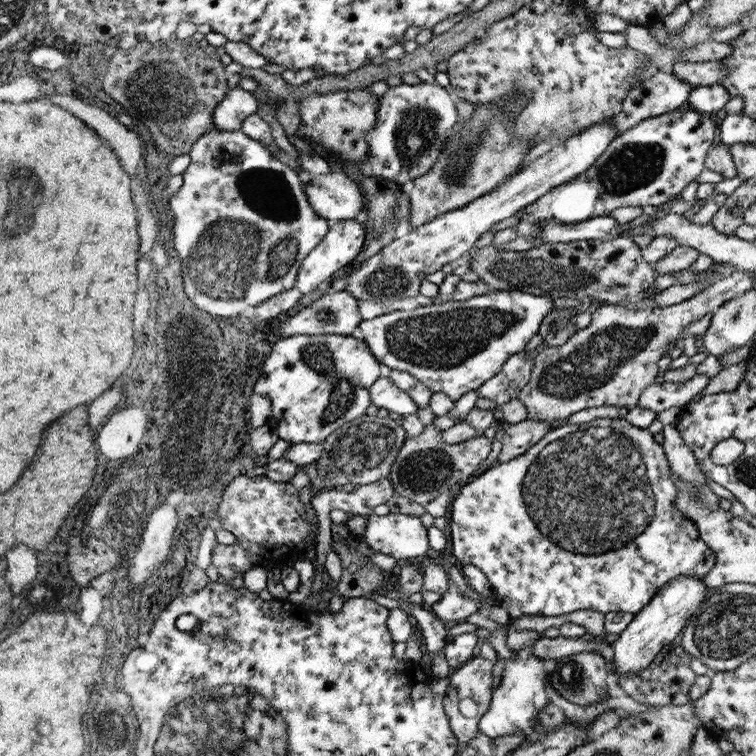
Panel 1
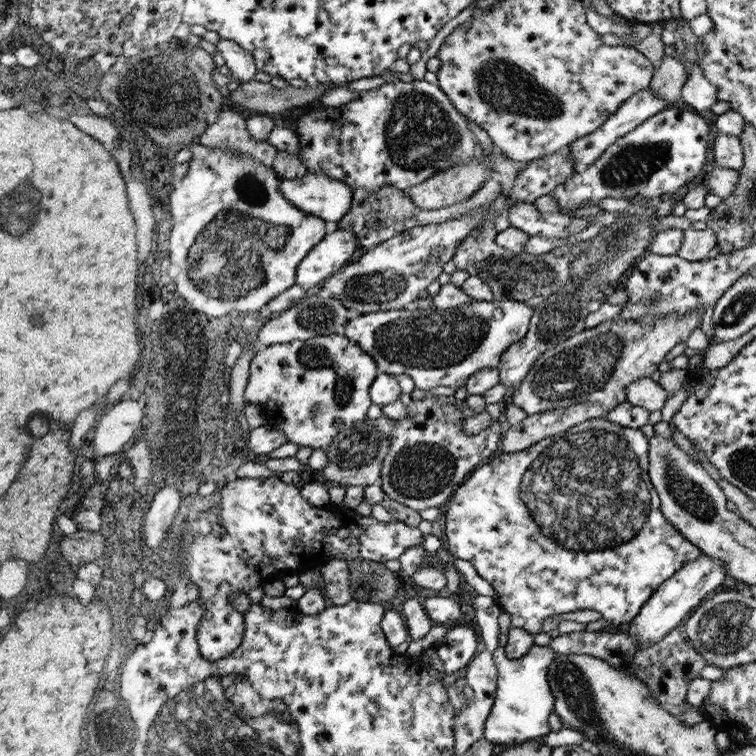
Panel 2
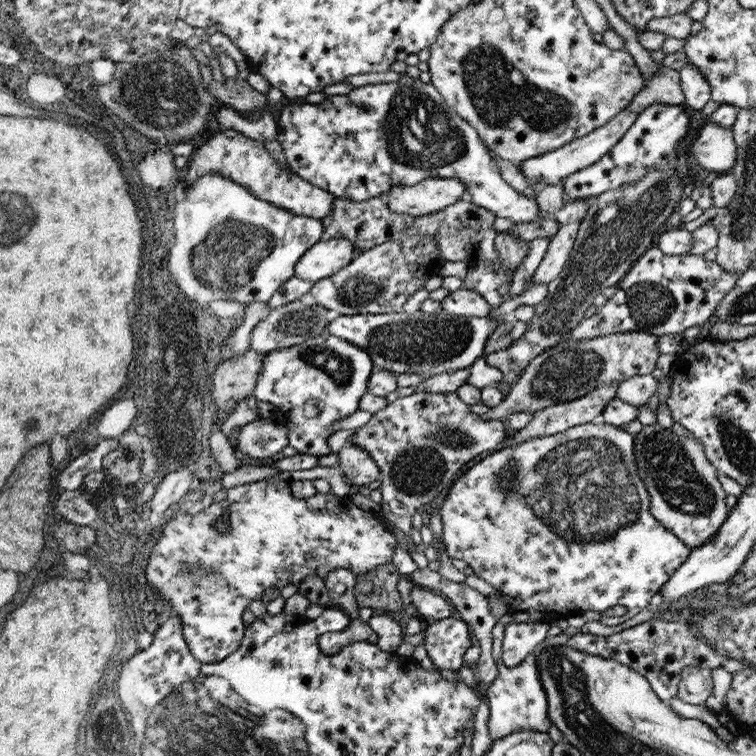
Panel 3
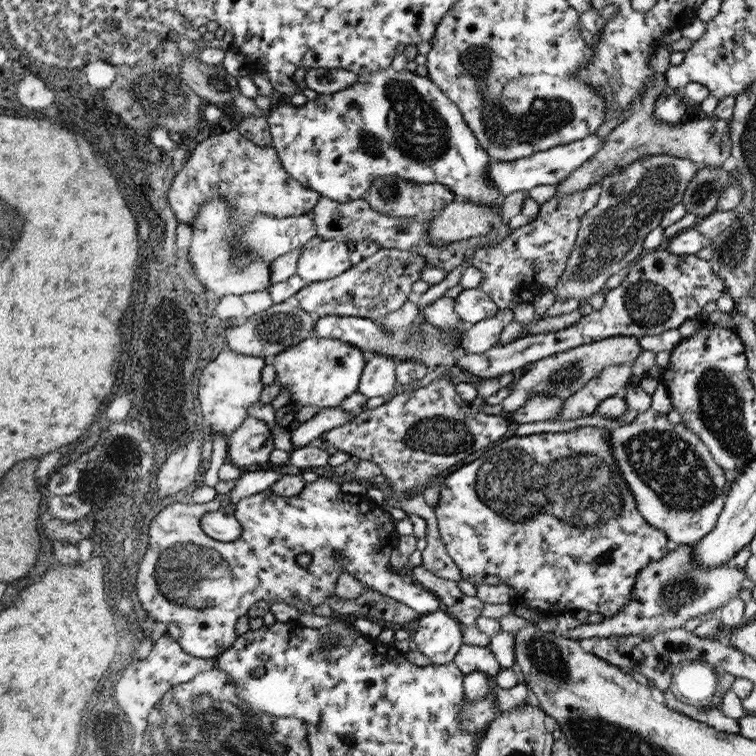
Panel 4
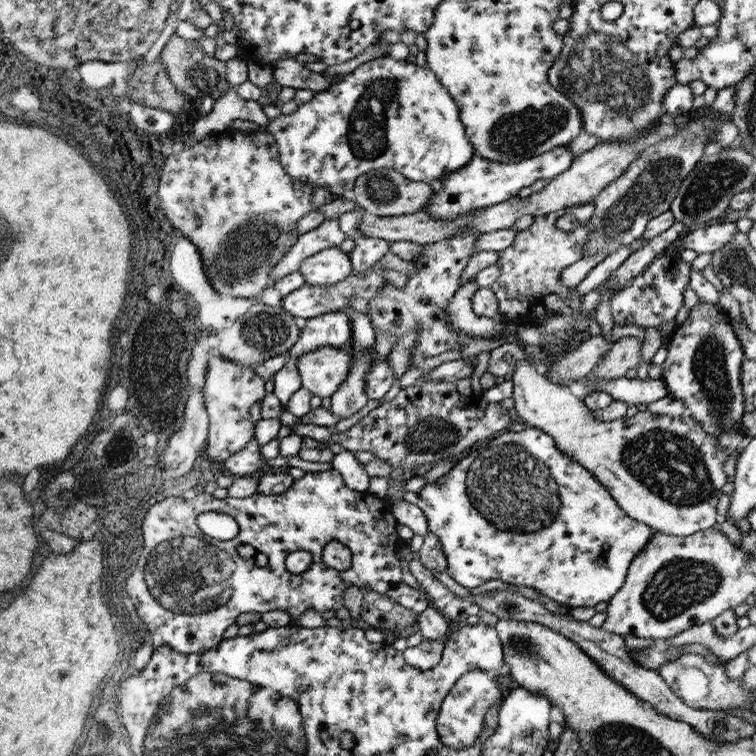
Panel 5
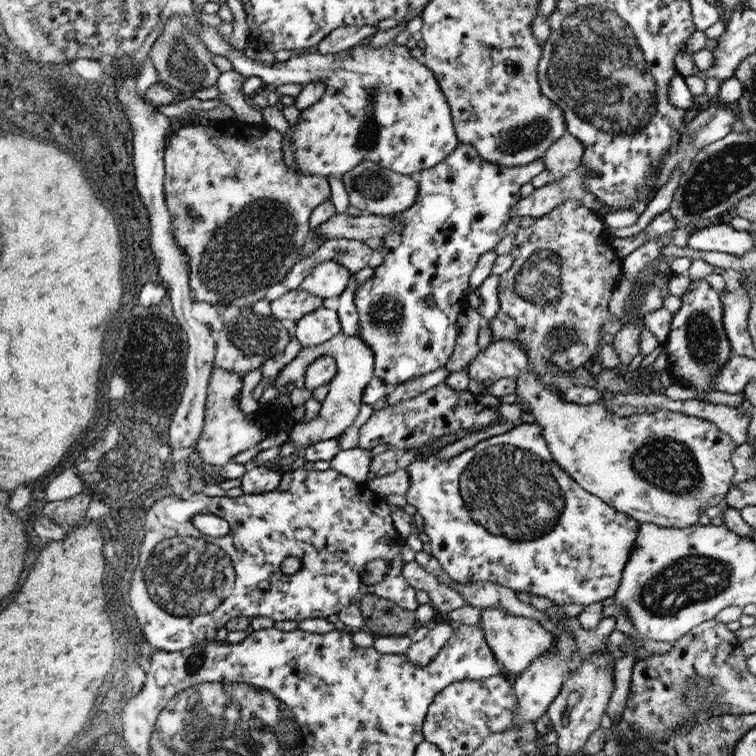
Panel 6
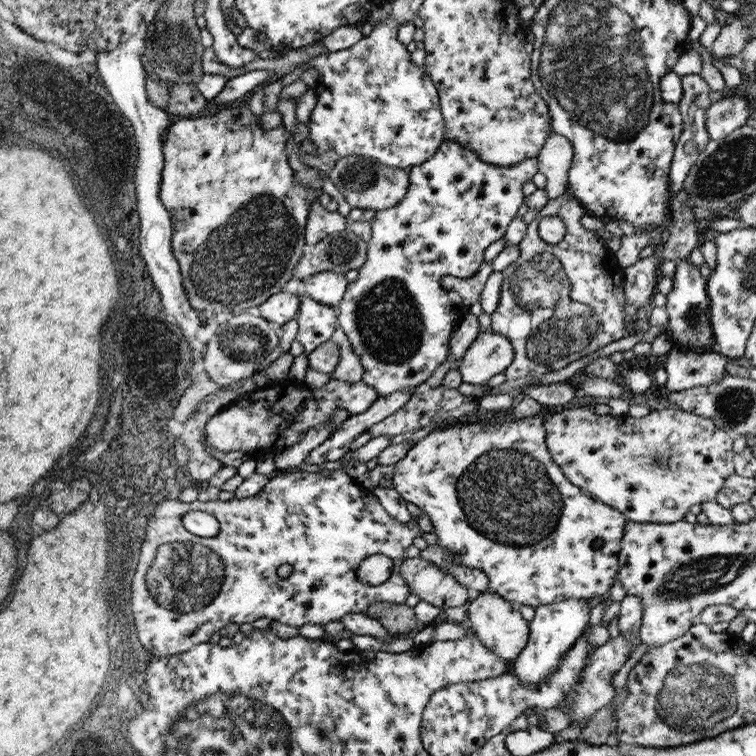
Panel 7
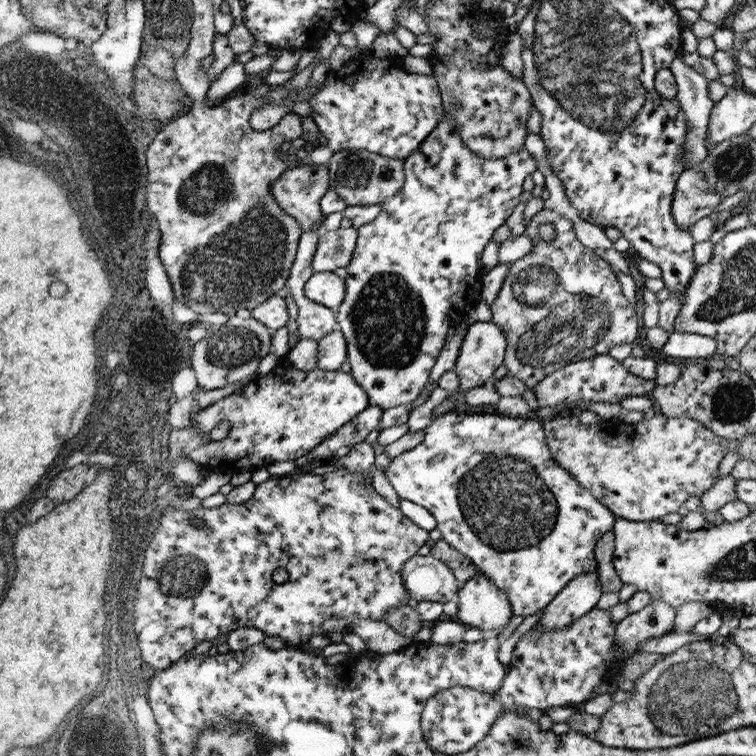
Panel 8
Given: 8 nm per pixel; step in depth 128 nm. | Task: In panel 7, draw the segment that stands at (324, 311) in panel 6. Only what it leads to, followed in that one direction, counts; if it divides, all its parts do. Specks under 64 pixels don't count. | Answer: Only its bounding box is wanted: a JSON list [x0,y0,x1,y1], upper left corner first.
[297,296,338,352]

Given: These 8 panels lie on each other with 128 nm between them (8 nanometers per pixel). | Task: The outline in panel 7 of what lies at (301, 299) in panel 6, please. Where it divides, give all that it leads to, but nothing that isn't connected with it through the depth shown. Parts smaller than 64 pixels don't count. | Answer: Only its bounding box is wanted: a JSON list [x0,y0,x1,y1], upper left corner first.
[258,291,301,328]

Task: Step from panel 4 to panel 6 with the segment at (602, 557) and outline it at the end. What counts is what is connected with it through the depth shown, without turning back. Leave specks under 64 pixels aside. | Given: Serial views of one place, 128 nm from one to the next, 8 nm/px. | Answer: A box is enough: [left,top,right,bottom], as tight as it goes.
[406,420,640,606]

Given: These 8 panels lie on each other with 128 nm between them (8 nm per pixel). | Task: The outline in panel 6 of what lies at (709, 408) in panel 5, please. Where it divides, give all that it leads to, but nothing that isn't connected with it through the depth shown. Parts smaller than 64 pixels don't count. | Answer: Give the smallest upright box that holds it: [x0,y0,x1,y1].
[665,280,733,403]

